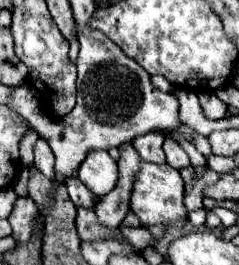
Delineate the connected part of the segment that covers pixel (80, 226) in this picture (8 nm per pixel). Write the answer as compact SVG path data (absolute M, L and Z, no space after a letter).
M78 207L76 229L78 229L78 235L80 235L82 241L100 241L100 239L108 239L108 237L120 239L120 237L122 237L122 233L120 233L118 229L102 227L102 225L96 221L94 211L92 211L92 209L84 209L84 207Z

